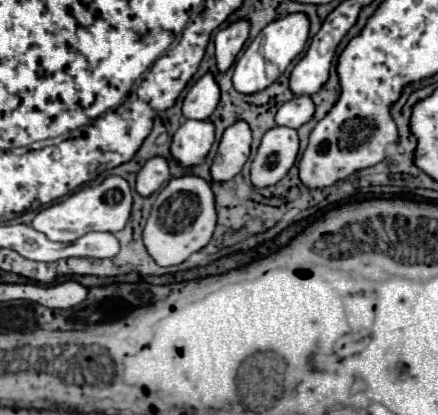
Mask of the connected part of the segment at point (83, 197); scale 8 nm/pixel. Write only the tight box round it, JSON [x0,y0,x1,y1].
[32,176,132,244]

